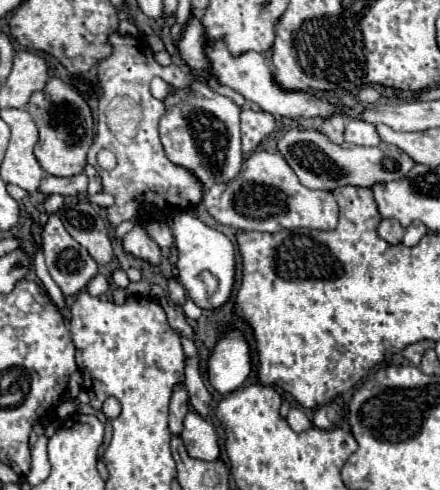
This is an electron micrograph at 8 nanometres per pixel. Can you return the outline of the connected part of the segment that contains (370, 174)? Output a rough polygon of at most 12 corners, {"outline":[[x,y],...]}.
{"outline":[[315,130],[277,146],[307,188],[371,188],[401,180],[415,160],[381,142],[339,146]]}

